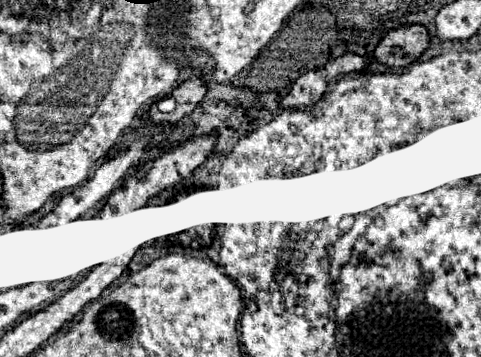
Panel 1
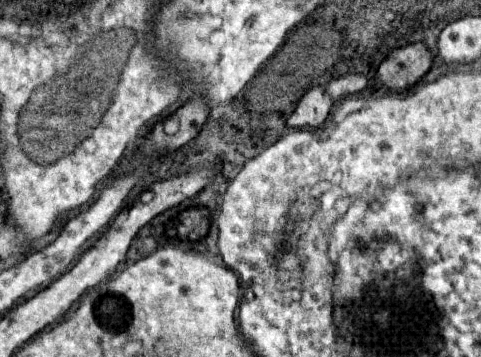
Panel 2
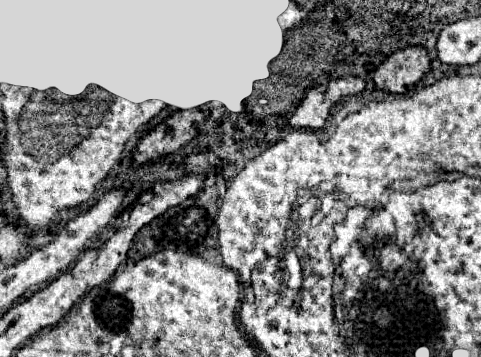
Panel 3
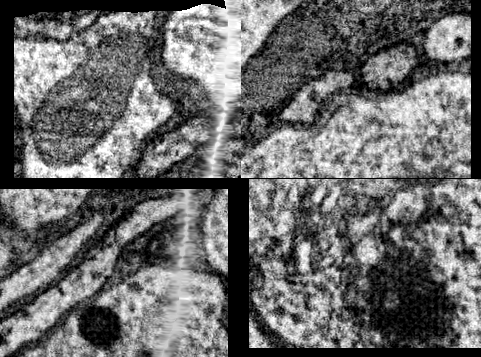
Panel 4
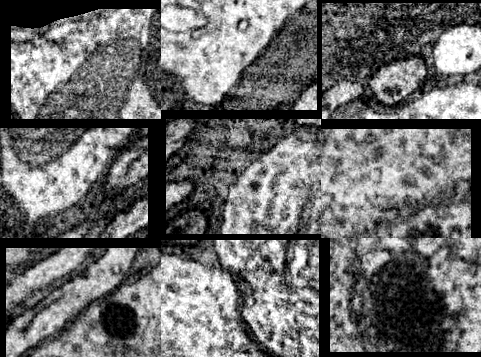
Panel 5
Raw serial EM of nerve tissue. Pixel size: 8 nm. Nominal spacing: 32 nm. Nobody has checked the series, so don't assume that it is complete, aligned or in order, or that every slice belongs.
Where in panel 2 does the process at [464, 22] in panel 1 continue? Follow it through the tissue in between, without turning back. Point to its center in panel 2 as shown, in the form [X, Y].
[462, 40]

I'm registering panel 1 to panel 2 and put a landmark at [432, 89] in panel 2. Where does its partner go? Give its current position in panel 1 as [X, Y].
[427, 68]

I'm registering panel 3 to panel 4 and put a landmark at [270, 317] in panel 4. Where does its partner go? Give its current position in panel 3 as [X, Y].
[261, 331]

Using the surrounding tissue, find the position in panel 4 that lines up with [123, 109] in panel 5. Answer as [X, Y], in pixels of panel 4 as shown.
[125, 106]

